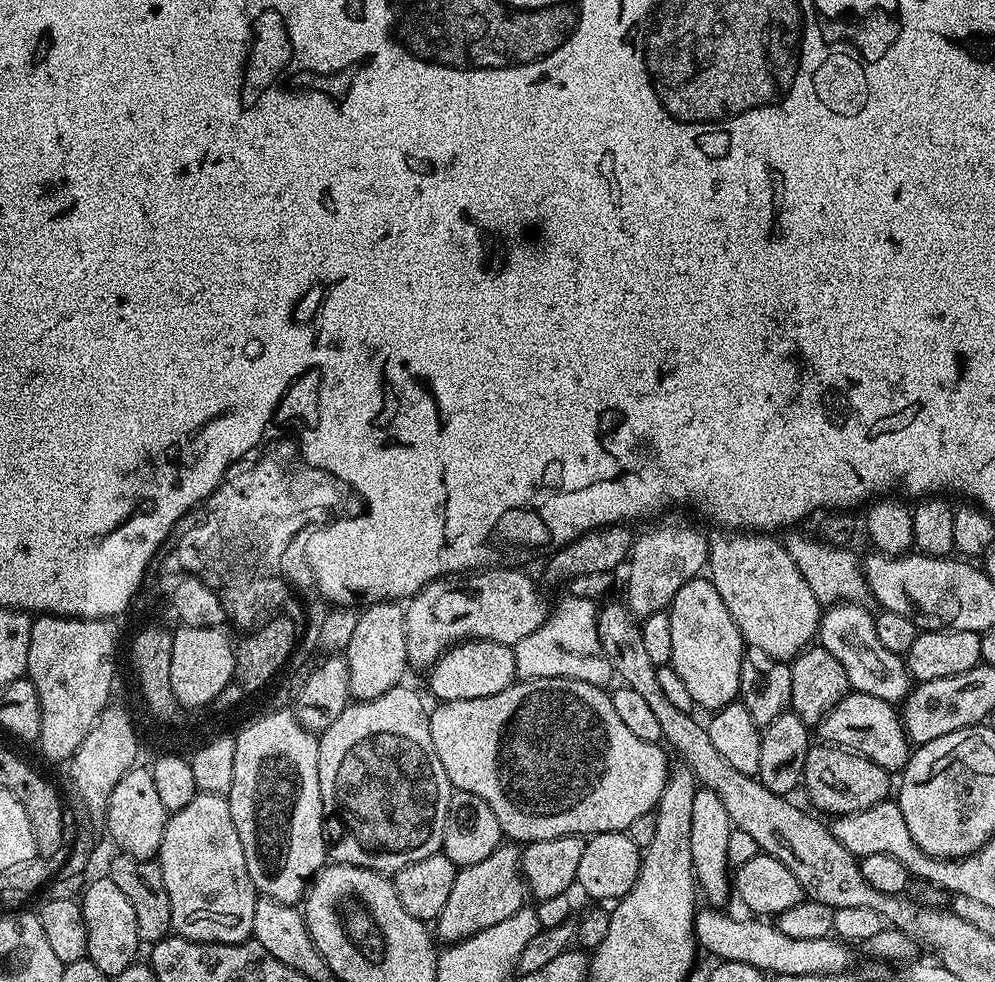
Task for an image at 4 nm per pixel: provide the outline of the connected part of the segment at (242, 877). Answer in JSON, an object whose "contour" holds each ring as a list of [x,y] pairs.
{"contour":[[[199,793],[187,806],[182,806],[182,810],[169,815],[168,825],[162,834],[158,863],[170,894],[172,932],[175,935],[203,944],[243,944],[251,937],[258,893],[246,870],[242,838],[238,838],[234,818],[230,818],[230,806],[224,796]]]}

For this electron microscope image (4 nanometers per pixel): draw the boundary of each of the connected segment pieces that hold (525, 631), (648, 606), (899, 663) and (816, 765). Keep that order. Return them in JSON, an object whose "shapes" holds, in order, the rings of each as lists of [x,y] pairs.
{"shapes":[[[[497,566],[471,574],[431,580],[407,601],[406,654],[413,669],[431,669],[440,655],[464,640],[516,645],[546,621],[544,600],[530,577],[516,566]]],[[[667,516],[660,518],[665,518],[665,520],[657,519],[655,521],[657,524],[653,528],[646,529],[641,536],[639,533],[633,539],[632,550],[626,561],[626,569],[628,568],[628,597],[626,597],[626,603],[632,615],[637,618],[665,611],[671,605],[674,594],[678,594],[678,590],[682,590],[682,586],[686,586],[686,582],[697,579],[708,566],[709,537],[704,537],[703,530],[695,528],[688,520],[683,520],[680,516]]],[[[835,603],[820,617],[818,633],[819,647],[830,650],[838,658],[842,670],[846,670],[848,687],[862,694],[874,694],[886,703],[896,706],[903,701],[913,687],[914,681],[908,674],[905,657],[894,654],[882,646],[876,633],[873,613],[867,612],[863,603]]],[[[831,746],[819,747],[809,747],[802,781],[803,791],[808,791],[813,809],[821,808],[821,810],[816,809],[821,813],[832,812],[833,817],[849,816],[851,812],[861,812],[879,804],[881,800],[889,799],[889,769],[870,762],[866,757],[859,756],[857,752],[848,752],[844,748]]]]}

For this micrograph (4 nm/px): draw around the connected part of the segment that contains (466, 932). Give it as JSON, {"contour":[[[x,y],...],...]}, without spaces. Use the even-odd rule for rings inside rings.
{"contour":[[[504,842],[490,854],[490,858],[460,868],[450,889],[450,898],[446,898],[442,914],[434,921],[435,939],[445,945],[457,944],[525,907],[526,885],[520,870],[521,855],[521,849],[515,843]]]}

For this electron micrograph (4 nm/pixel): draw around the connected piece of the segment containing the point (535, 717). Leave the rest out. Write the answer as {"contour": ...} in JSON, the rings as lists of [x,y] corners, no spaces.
{"contour":[[[568,677],[521,679],[498,694],[490,694],[490,698],[446,700],[435,706],[436,709],[431,709],[428,725],[430,738],[434,738],[434,750],[438,750],[438,762],[442,762],[442,770],[446,770],[453,789],[482,798],[482,802],[486,802],[486,806],[494,810],[494,818],[498,818],[500,831],[509,841],[531,842],[563,836],[591,838],[598,832],[623,832],[630,826],[630,822],[634,822],[634,818],[642,818],[655,809],[656,803],[662,798],[662,790],[668,785],[669,753],[660,744],[642,742],[642,738],[637,738],[622,723],[622,718],[618,718],[611,695],[603,687],[591,685],[590,682],[571,680]]]}

